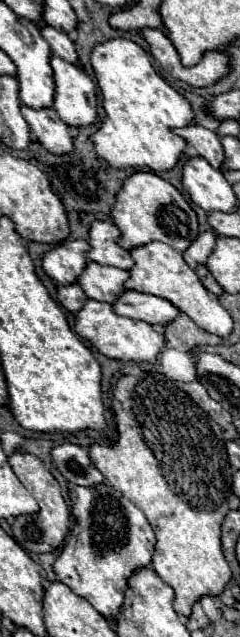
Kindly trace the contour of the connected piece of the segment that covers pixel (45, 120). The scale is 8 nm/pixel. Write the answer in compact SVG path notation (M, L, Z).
M21 107L25 121L31 127L31 133L37 141L53 155L67 155L73 151L73 137L69 135L69 127L59 119L55 109L31 109Z

